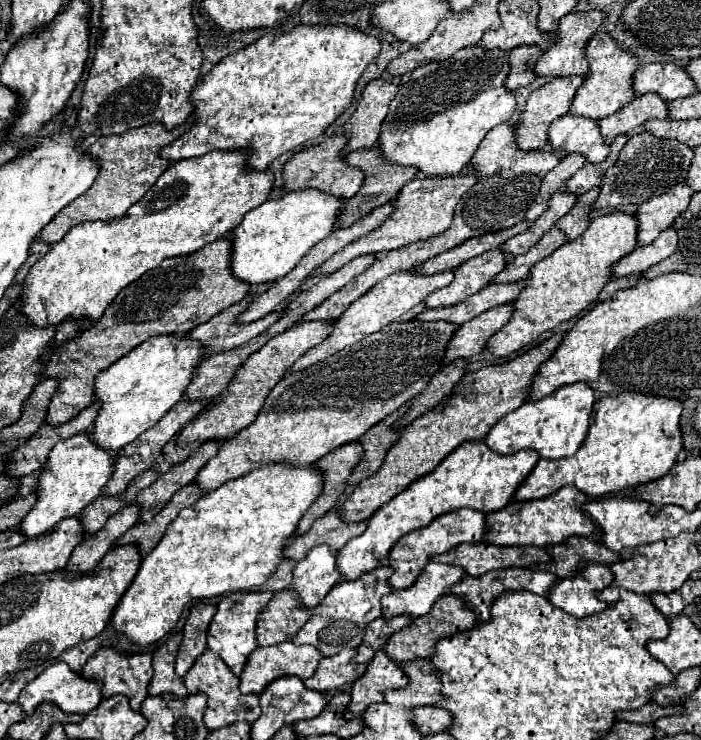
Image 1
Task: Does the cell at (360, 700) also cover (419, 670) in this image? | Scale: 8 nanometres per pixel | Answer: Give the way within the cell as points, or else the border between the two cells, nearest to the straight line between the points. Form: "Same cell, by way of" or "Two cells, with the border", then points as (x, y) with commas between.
Two cells, with the border (384, 701), (384, 693), (387, 690), (403, 689), (410, 684), (408, 674), (400, 665)

